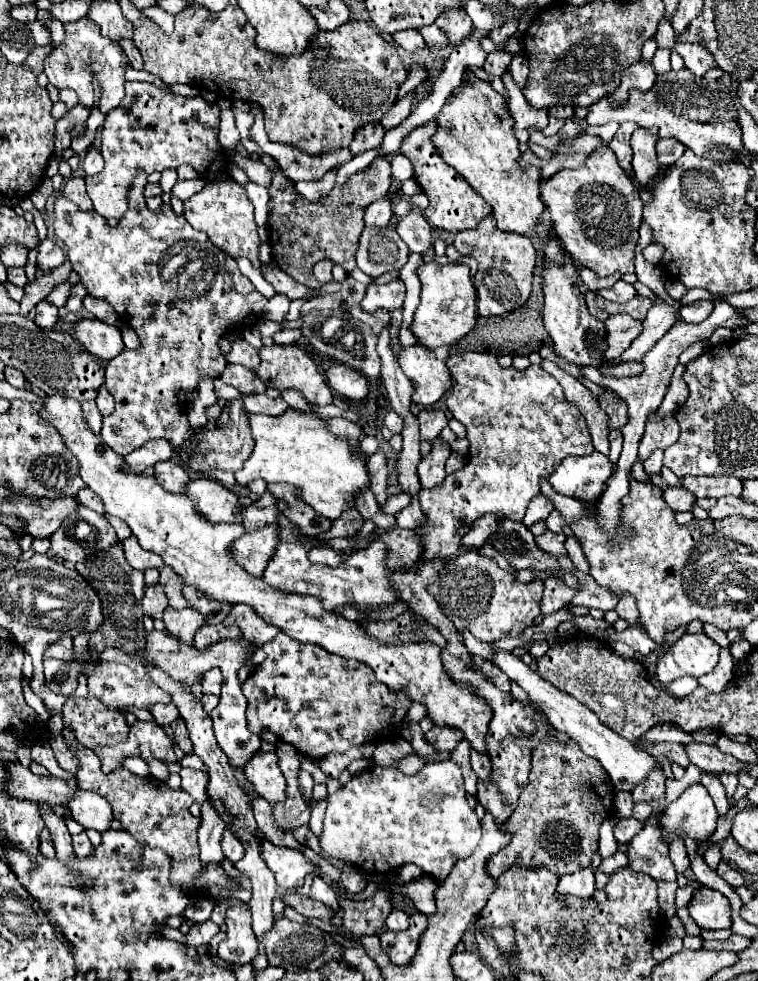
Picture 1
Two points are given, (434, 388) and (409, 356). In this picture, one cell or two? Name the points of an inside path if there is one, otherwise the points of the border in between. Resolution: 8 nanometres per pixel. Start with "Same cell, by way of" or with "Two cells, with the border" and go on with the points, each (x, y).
Same cell, by way of (424, 371)

